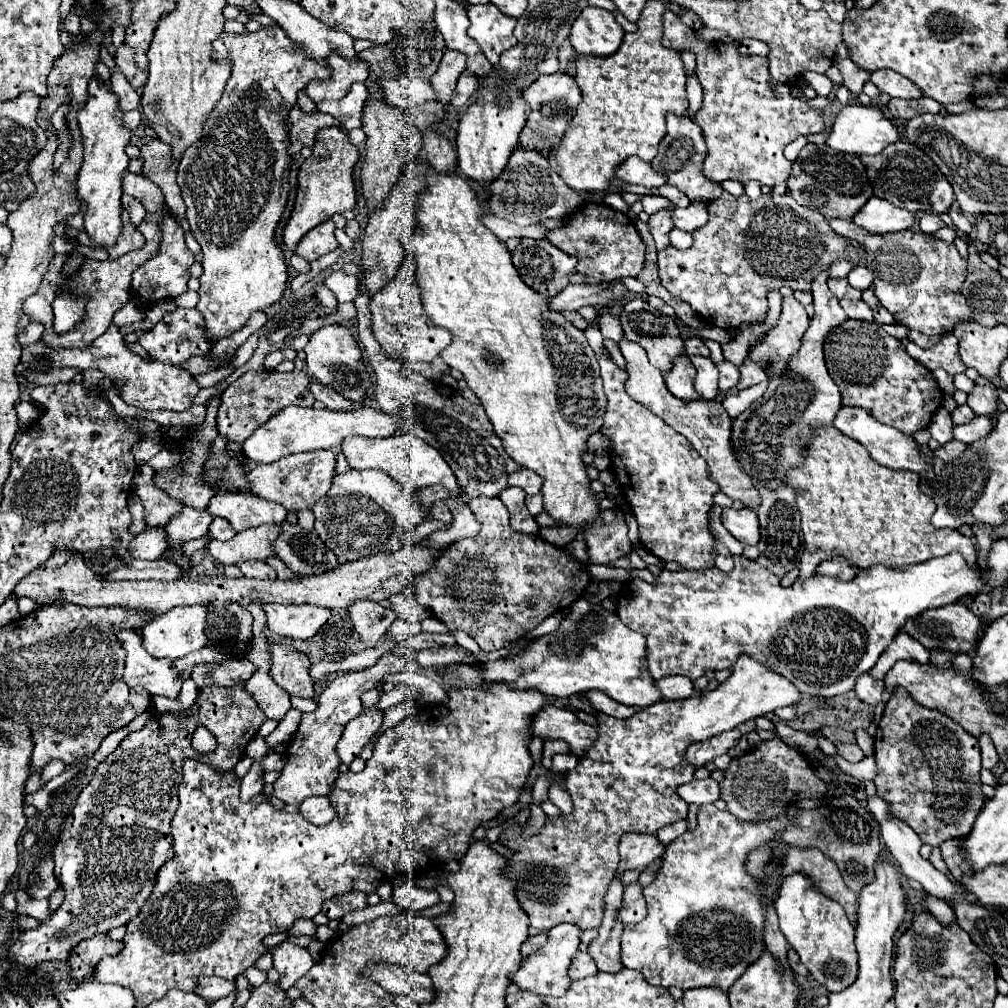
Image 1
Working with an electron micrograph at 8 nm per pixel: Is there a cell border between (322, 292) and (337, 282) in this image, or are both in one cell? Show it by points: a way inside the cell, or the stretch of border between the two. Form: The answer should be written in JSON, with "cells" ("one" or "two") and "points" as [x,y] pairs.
{"cells":"two","points":[[322,281],[325,283],[325,286],[327,286],[327,288],[329,288],[329,290],[333,292],[338,303]]}

